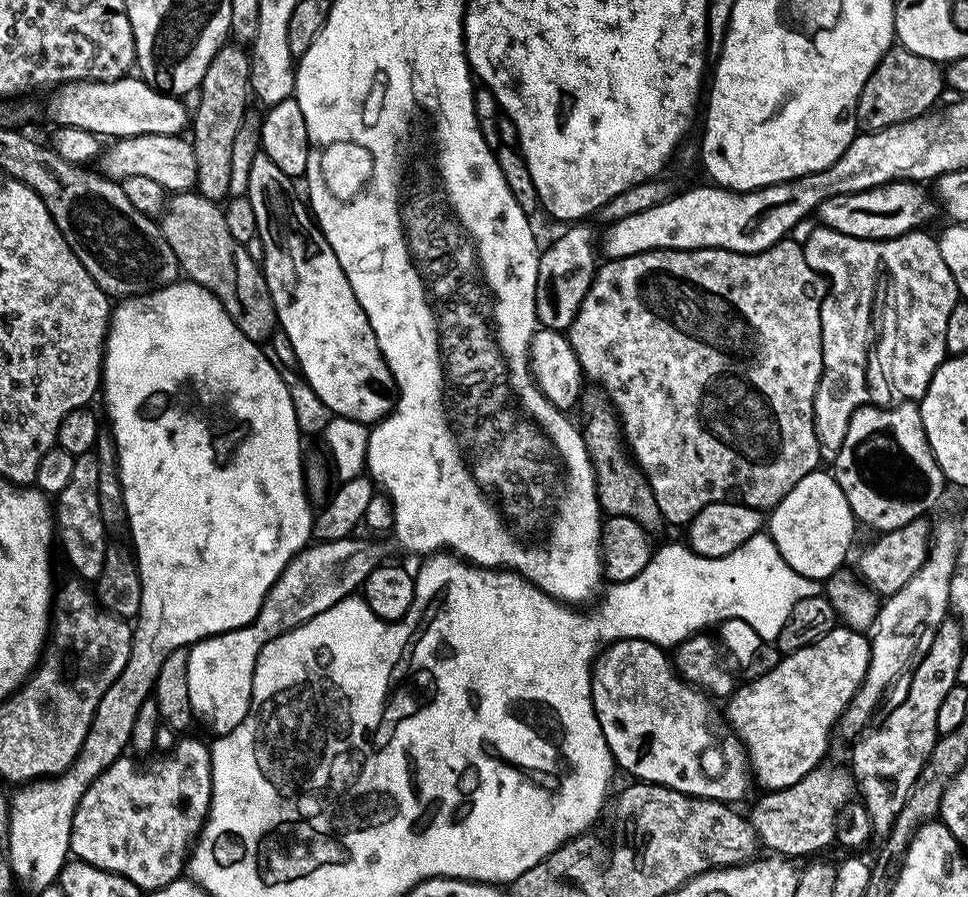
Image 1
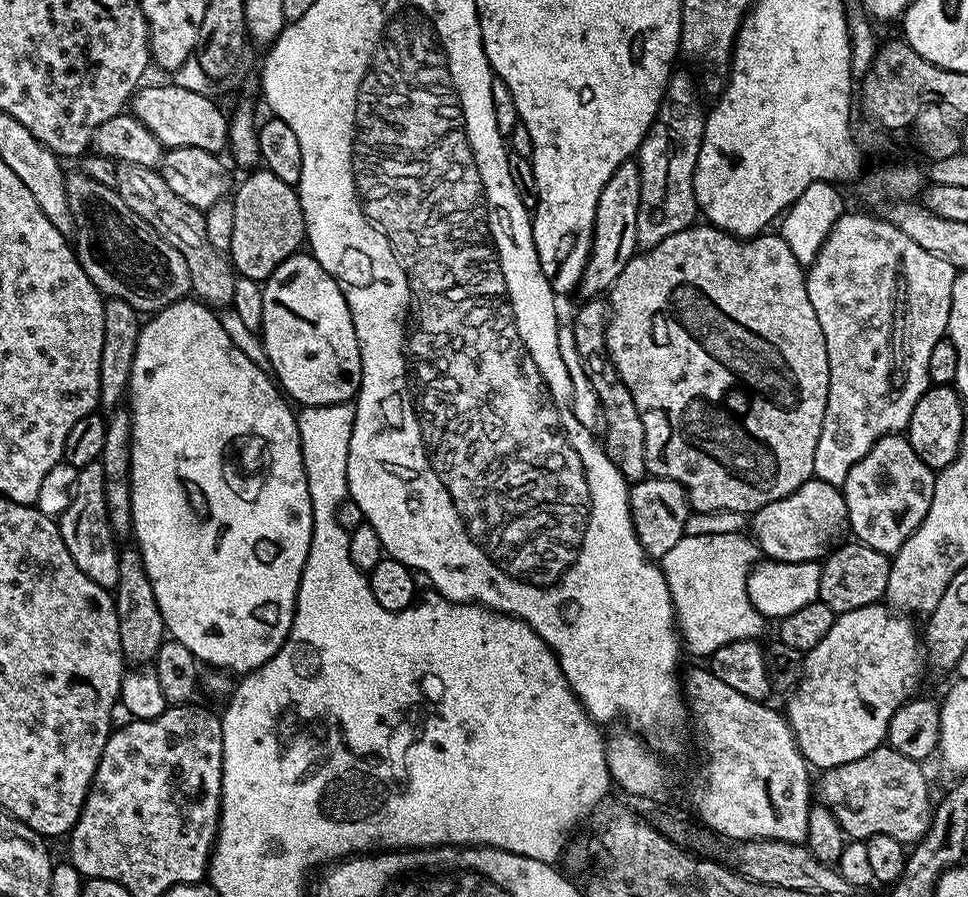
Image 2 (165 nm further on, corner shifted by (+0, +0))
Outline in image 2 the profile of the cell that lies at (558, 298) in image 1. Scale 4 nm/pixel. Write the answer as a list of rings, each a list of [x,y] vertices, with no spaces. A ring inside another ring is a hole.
[[[629,162],[616,170],[610,182],[602,190],[596,207],[596,225],[592,231],[592,249],[588,264],[580,279],[579,295],[584,298],[600,298],[611,289],[612,284],[626,270],[626,262],[637,255],[638,202],[640,201],[640,172],[636,162]]]

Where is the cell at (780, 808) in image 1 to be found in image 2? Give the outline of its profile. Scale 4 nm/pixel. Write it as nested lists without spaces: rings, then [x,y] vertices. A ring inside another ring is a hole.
[[[881,746],[854,762],[827,769],[820,784],[818,780],[818,796],[838,818],[845,837],[868,841],[874,835],[889,835],[912,846],[932,825],[934,796],[928,793],[924,767],[921,761],[906,758],[891,746]]]

